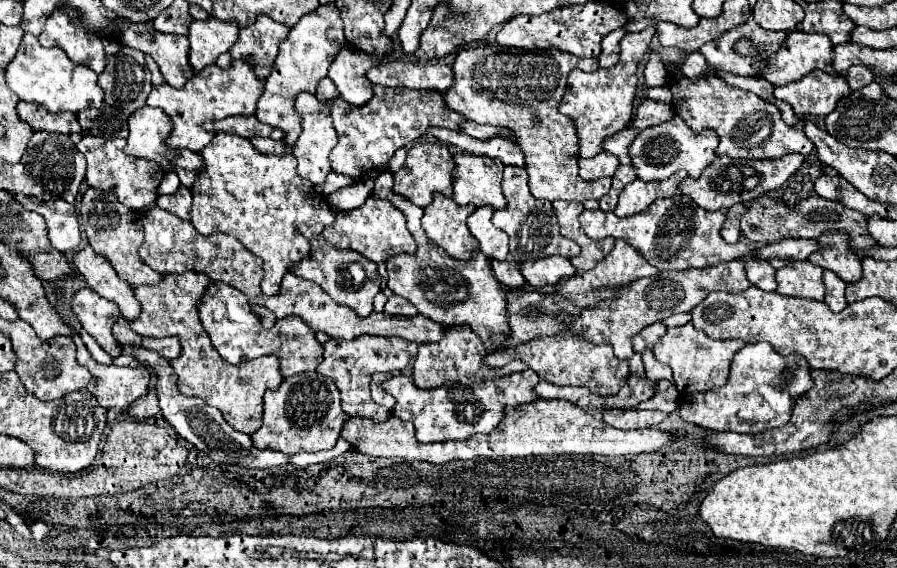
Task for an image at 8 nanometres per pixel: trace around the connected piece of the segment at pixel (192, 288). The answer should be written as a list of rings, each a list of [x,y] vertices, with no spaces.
[[[193,271],[165,275],[161,285],[135,285],[133,289],[137,291],[137,299],[141,303],[141,317],[131,321],[131,325],[133,331],[143,337],[179,337],[181,355],[169,361],[179,377],[179,391],[187,397],[201,397],[207,405],[217,407],[233,429],[251,435],[261,427],[263,393],[267,389],[277,389],[283,381],[279,373],[279,361],[273,355],[263,355],[239,365],[231,365],[221,359],[199,321],[199,301],[209,285],[213,285],[209,277]]]

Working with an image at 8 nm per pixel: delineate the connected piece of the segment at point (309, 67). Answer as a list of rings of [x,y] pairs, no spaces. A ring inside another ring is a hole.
[[[331,1],[327,5],[321,5],[317,11],[303,15],[289,31],[287,39],[279,45],[279,55],[273,63],[271,75],[265,79],[265,91],[257,103],[257,119],[263,123],[269,123],[273,127],[279,127],[287,133],[285,143],[287,151],[295,145],[299,133],[301,133],[301,117],[297,117],[293,109],[295,95],[299,91],[317,91],[317,83],[327,77],[327,69],[331,61],[335,59],[337,51],[345,45],[343,37],[343,21],[339,17],[337,5]]]

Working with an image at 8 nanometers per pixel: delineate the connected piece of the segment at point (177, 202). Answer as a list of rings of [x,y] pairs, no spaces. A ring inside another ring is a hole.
[[[181,185],[180,189],[175,195],[161,195],[159,197],[159,207],[189,221],[189,211],[191,211],[191,201],[193,201],[193,195],[189,189],[185,189],[185,186]]]

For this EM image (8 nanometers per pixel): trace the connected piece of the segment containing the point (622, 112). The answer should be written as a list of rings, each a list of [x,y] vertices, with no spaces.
[[[649,25],[641,33],[627,33],[621,41],[621,57],[619,63],[609,69],[599,69],[595,73],[585,73],[575,69],[569,73],[567,91],[561,101],[561,113],[573,117],[579,133],[579,157],[595,157],[601,153],[601,143],[605,137],[627,127],[633,115],[633,99],[637,91],[637,67],[643,55],[651,47],[651,39],[655,37],[655,27]]]

